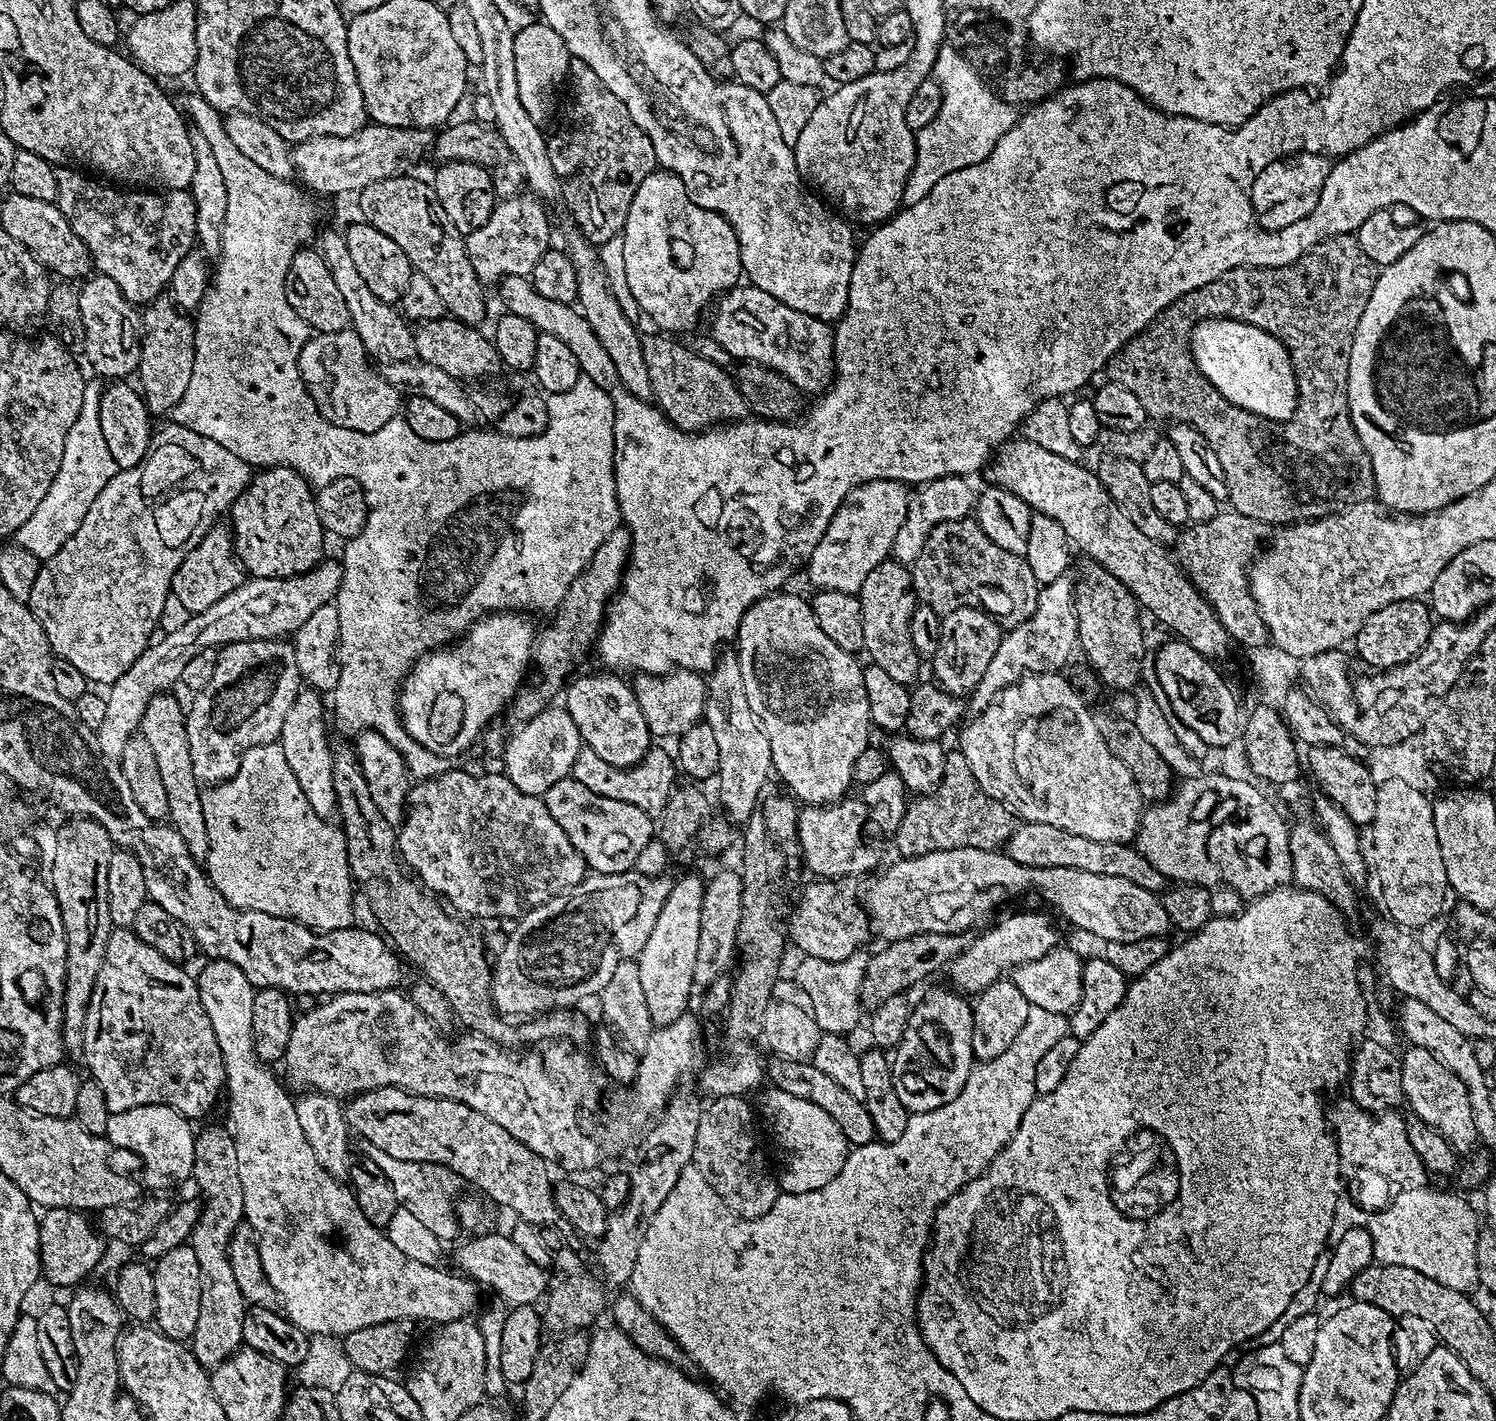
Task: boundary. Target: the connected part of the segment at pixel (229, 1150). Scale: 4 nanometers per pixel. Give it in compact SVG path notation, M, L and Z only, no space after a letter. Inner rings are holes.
M212 1124L196 1132L192 1180L200 1187L198 1196L202 1201L200 1217L190 1237L192 1249L198 1257L198 1270L202 1270L202 1310L198 1310L198 1326L190 1347L196 1361L211 1370L233 1356L244 1344L242 1322L246 1301L228 1257L234 1230L244 1220L244 1203L242 1178L238 1178L238 1150L227 1127L219 1128Z

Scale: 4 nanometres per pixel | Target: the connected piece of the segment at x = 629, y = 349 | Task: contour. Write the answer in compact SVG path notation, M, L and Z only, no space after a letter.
M579 234L573 236L573 240L566 245L566 251L568 257L574 262L576 271L578 282L576 304L586 318L586 322L590 322L594 334L598 334L598 342L602 342L606 354L610 354L610 358L614 361L614 370L620 379L620 387L630 390L630 394L634 394L639 400L651 401L653 395L650 386L650 370L646 370L646 358L642 355L641 333L636 333L636 328L632 325L633 317L623 312L619 300L611 292L597 245L585 240Z

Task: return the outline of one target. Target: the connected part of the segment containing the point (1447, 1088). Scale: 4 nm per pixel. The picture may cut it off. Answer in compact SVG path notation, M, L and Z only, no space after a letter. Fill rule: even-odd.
M1405 1047L1400 1056L1402 1066L1402 1090L1411 1115L1422 1118L1430 1126L1434 1126L1450 1142L1457 1153L1464 1154L1467 1148L1478 1144L1474 1118L1470 1108L1470 1094L1464 1083L1458 1079L1447 1066L1430 1050L1425 1048Z

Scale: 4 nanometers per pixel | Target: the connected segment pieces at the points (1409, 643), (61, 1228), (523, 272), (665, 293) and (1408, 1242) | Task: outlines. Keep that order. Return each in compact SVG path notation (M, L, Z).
M1423 599L1395 600L1390 602L1390 606L1382 606L1382 610L1374 610L1374 614L1362 622L1362 630L1358 630L1354 641L1355 655L1360 655L1372 670L1405 664L1422 650L1422 646L1426 646L1426 638L1430 638L1433 627L1434 613Z
M50 1208L43 1215L39 1217L40 1271L43 1279L48 1279L56 1288L68 1289L87 1281L84 1279L99 1266L106 1247L93 1221L89 1217L87 1220L84 1217L87 1215L75 1208Z
M532 194L501 199L486 226L467 233L468 257L481 284L496 286L505 276L531 277L534 266L549 252L551 244L548 243L552 240L548 212L543 207L547 208Z
M651 172L642 182L642 186L638 186L638 194L634 194L634 202L630 206L622 235L630 294L637 309L641 313L644 311L660 327L657 329L665 333L691 333L696 328L694 326L699 322L704 307L708 303L709 307L714 298L741 283L740 247L730 222L726 222L726 218L718 213L694 203L690 194L686 194L686 186L682 186L680 177L673 176L671 172Z
M1414 1184L1399 1189L1385 1208L1367 1213L1348 1192L1341 1192L1334 1204L1334 1217L1328 1235L1328 1244L1334 1245L1351 1227L1363 1226L1372 1236L1374 1259L1379 1264L1407 1266L1419 1273L1434 1278L1440 1285L1448 1286L1459 1292L1473 1291L1479 1280L1477 1278L1477 1238L1480 1233L1477 1209L1468 1202L1467 1197L1460 1197L1450 1192L1440 1192L1425 1185Z

